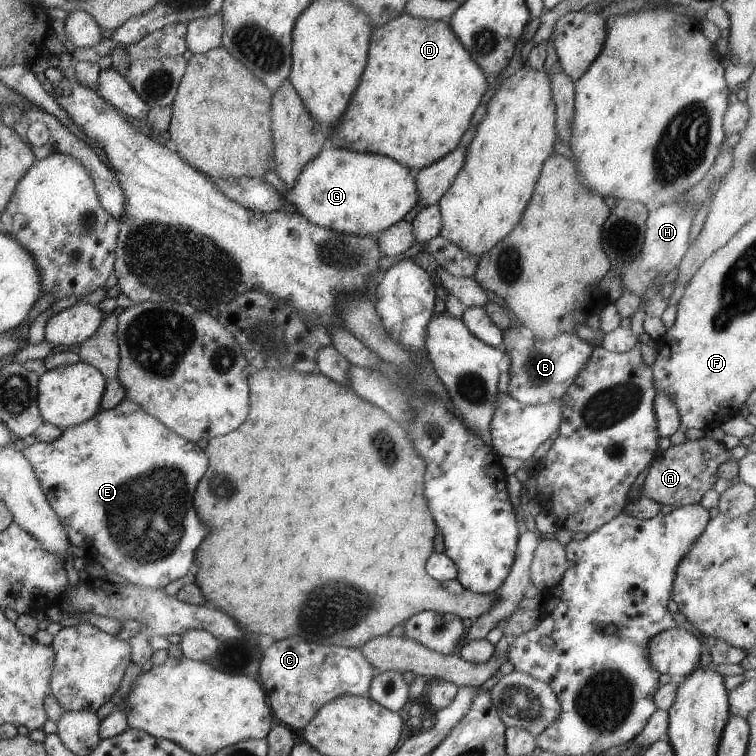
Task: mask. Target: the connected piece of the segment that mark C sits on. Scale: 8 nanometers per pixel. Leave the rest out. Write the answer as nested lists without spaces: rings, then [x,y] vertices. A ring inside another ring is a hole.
[[[297,635],[273,641],[261,653],[257,681],[266,694],[275,718],[291,730],[302,730],[313,713],[333,698],[366,694],[371,679],[379,673],[365,660],[358,648],[310,643]]]

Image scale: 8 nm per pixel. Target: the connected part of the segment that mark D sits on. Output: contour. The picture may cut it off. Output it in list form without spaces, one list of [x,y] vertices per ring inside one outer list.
[[[403,12],[375,28],[368,46],[365,72],[361,74],[340,119],[332,131],[327,132],[326,146],[380,154],[405,165],[412,172],[420,171],[457,146],[488,87],[486,76],[463,48],[447,21],[422,19]]]

